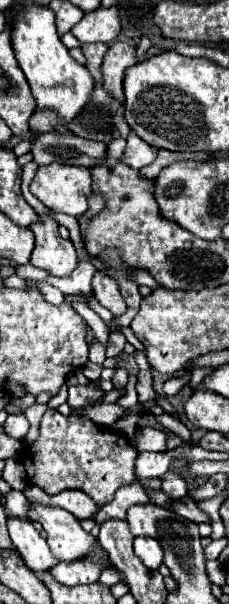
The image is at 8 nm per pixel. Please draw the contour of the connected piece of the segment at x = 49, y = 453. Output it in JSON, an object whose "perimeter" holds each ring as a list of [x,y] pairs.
{"perimeter":[[[47,410],[41,418],[39,438],[23,448],[21,462],[25,466],[31,484],[37,484],[47,494],[59,494],[61,490],[83,490],[93,498],[97,506],[105,506],[115,498],[117,488],[129,484],[141,484],[147,490],[159,490],[161,478],[135,476],[137,450],[117,436],[111,428],[95,426],[87,418],[63,416],[57,410]]]}

